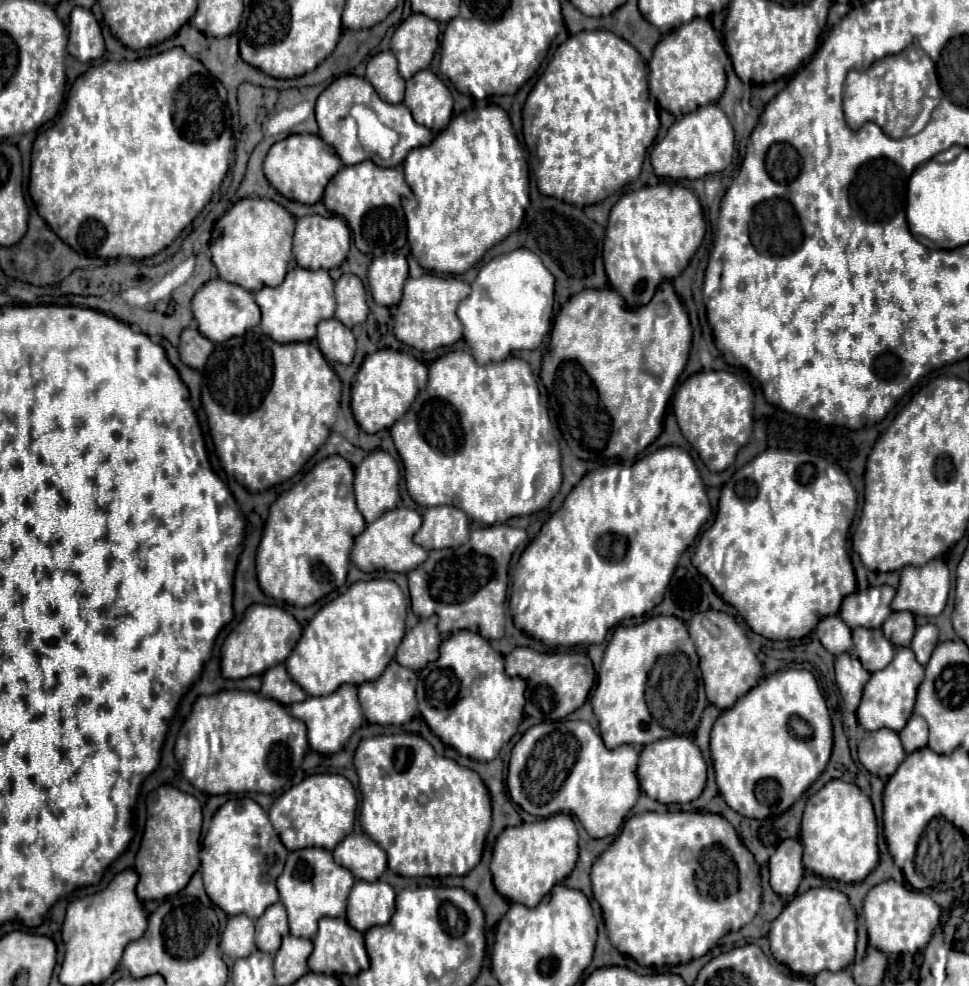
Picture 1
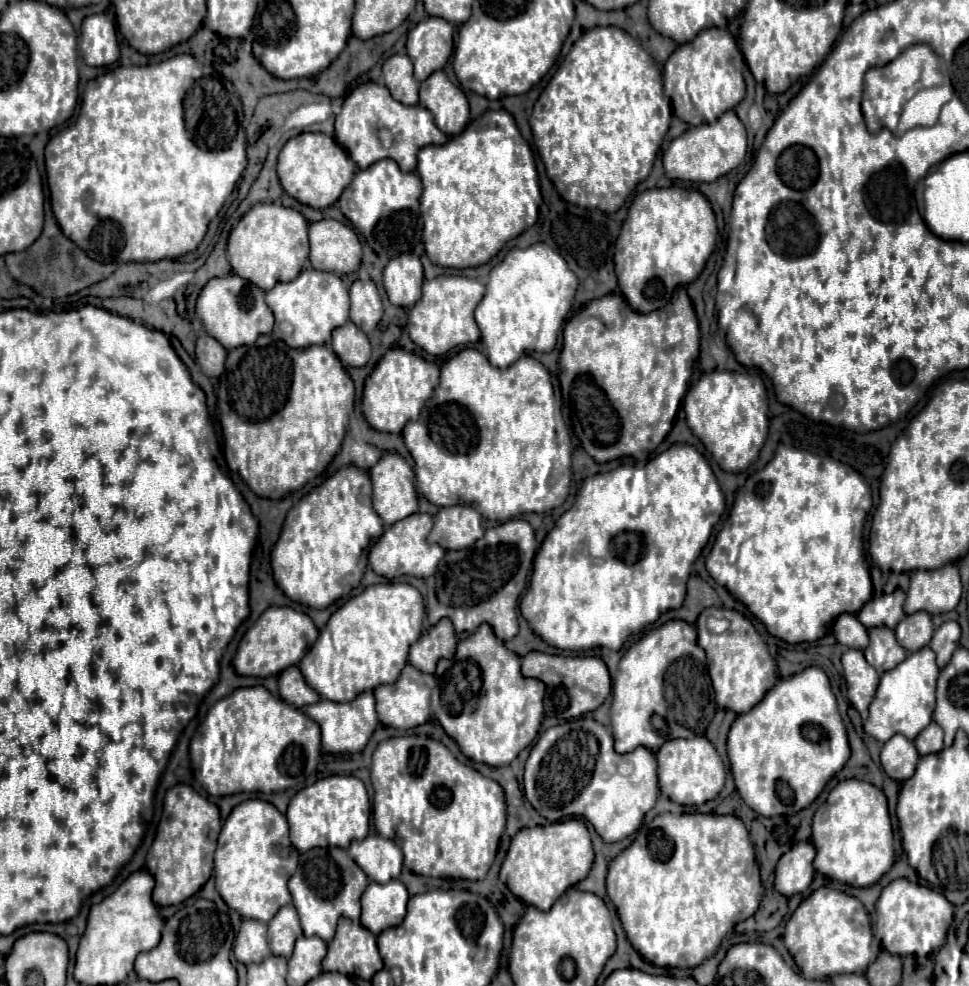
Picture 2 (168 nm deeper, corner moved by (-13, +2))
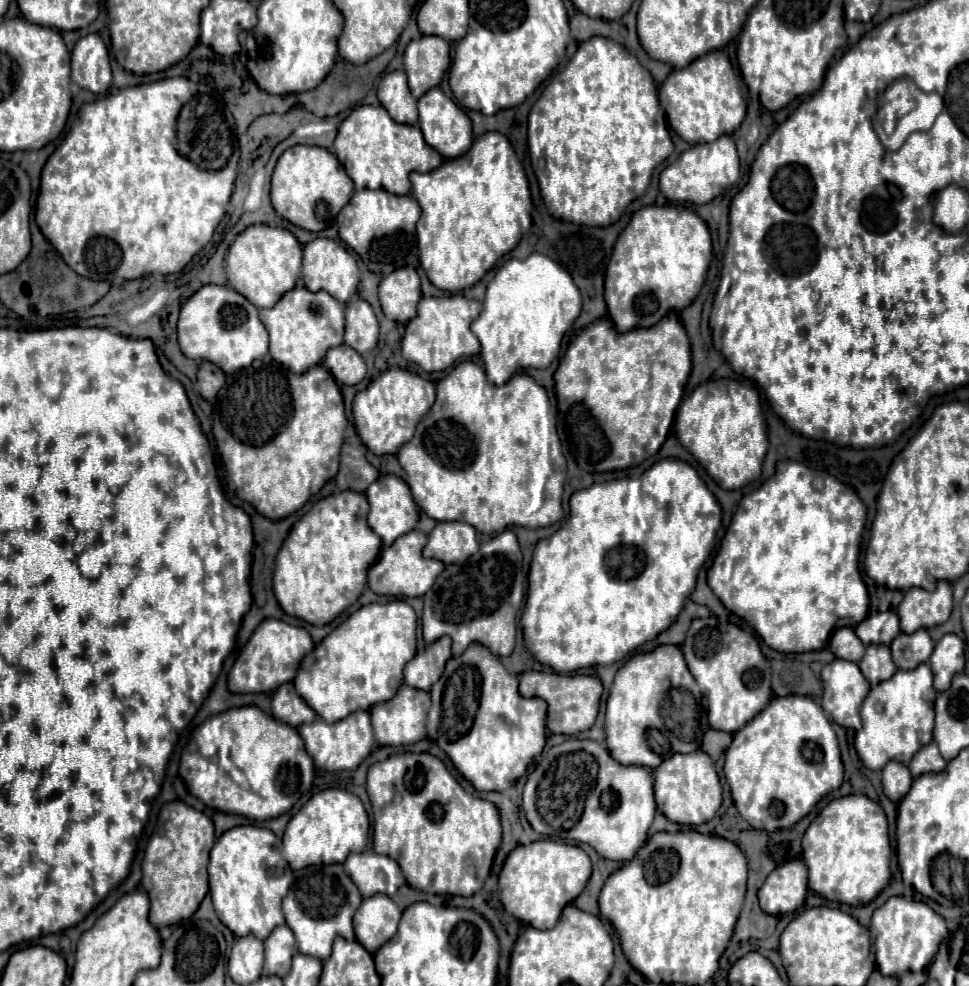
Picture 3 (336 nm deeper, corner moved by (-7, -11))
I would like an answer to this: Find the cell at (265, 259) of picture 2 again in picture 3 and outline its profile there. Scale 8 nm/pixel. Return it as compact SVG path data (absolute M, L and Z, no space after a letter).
M250 225L236 237L236 241L230 245L226 253L228 285L236 289L240 295L248 297L248 301L252 301L252 305L256 305L258 309L276 305L276 301L296 285L300 269L302 245L290 231L280 227Z

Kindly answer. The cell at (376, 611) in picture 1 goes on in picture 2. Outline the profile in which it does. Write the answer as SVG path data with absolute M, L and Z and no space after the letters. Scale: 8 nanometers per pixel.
M374 584L368 586L362 594L350 598L340 610L336 610L328 624L320 630L320 636L310 648L310 652L300 660L300 670L306 676L306 682L326 700L354 700L358 692L370 692L378 684L394 684L398 672L406 666L408 648L418 640L422 632L424 600L422 594L410 584Z

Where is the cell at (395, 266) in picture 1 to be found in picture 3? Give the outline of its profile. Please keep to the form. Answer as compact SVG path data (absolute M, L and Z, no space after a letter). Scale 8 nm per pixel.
M408 267L392 271L380 281L378 297L388 319L408 323L412 317L416 317L416 303L422 297L418 273Z

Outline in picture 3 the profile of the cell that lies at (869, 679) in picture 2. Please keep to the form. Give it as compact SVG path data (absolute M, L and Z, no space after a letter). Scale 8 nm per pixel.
M834 659L822 669L824 699L822 707L828 717L846 727L860 729L860 707L868 697L870 685L860 673L858 665L844 659Z

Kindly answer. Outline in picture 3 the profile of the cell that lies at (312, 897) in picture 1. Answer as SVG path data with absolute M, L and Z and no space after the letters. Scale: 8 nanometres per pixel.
M312 865L294 871L294 883L282 901L282 909L286 915L286 925L294 931L298 951L324 961L332 953L334 937L340 935L346 941L354 941L352 917L360 901L362 895L356 885L352 885L352 879L346 875L342 865Z

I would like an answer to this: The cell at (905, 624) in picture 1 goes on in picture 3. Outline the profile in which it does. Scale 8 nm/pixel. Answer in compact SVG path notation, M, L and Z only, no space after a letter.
M918 629L916 633L900 633L892 645L892 659L898 669L914 669L916 665L928 661L934 643L926 629Z

